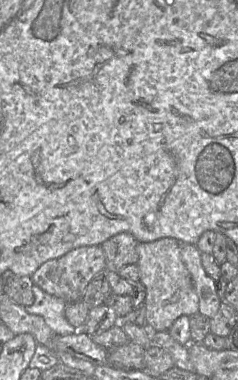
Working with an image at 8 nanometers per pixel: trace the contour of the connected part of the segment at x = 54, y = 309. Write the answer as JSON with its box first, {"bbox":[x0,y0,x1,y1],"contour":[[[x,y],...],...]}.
{"bbox":[27,285,80,336],"contour":[[[33,285],[34,303],[27,307],[30,314],[41,316],[56,335],[66,336],[80,330],[72,326],[65,317],[66,302]]]}

